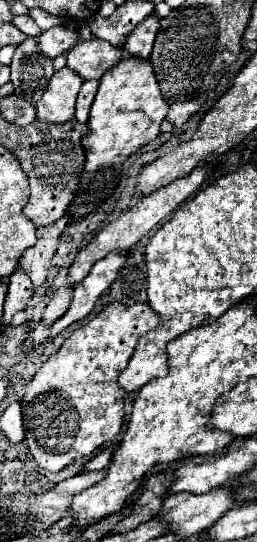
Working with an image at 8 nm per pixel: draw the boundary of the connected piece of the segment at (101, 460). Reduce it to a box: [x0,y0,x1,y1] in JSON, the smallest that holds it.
[82,450,112,472]

